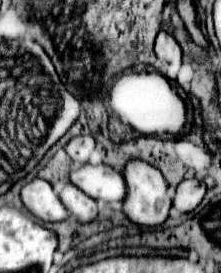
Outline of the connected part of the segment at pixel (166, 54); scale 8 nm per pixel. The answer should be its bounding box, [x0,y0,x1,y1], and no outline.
[156,30,182,78]

